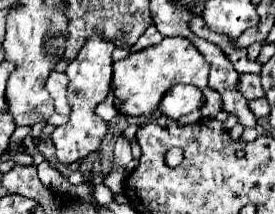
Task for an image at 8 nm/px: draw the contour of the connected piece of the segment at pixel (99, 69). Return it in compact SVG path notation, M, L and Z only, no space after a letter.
M92 36L90 40L86 40L78 58L64 72L68 76L68 88L66 90L68 90L68 104L72 110L70 122L64 126L58 126L52 132L56 156L58 156L58 162L62 162L62 164L72 164L72 162L88 156L90 152L94 152L108 132L108 122L104 122L100 116L96 116L94 110L108 96L108 90L110 90L112 52L114 52L114 44L102 40L102 36Z

